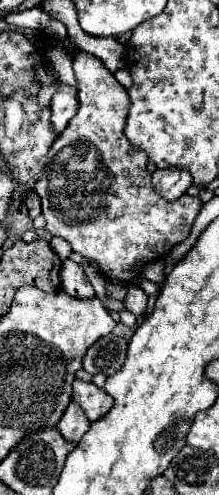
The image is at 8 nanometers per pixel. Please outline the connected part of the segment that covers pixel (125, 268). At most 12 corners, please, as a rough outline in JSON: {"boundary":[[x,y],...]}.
{"boundary":[[74,54],[80,108],[34,190],[46,230],[132,282],[202,208],[152,190],[128,92]]}

